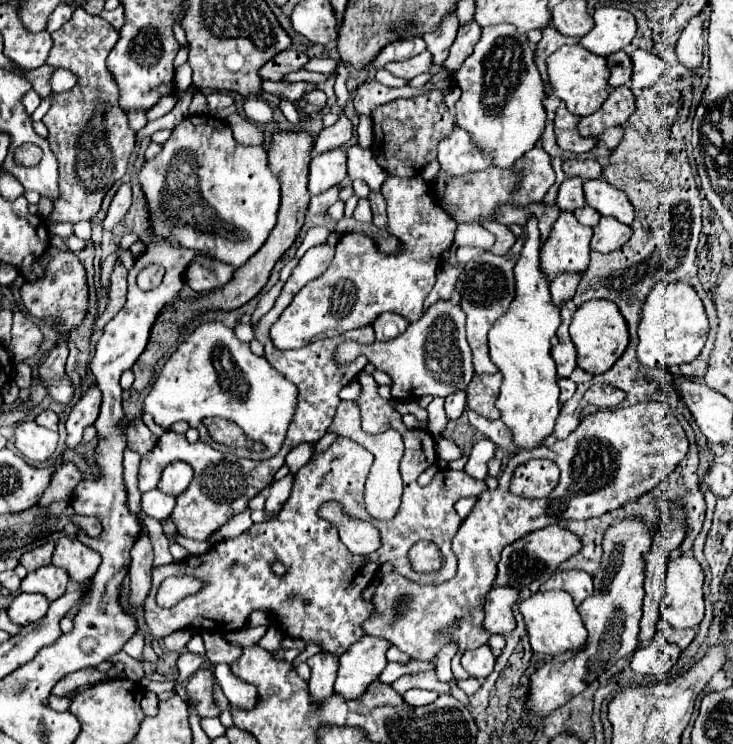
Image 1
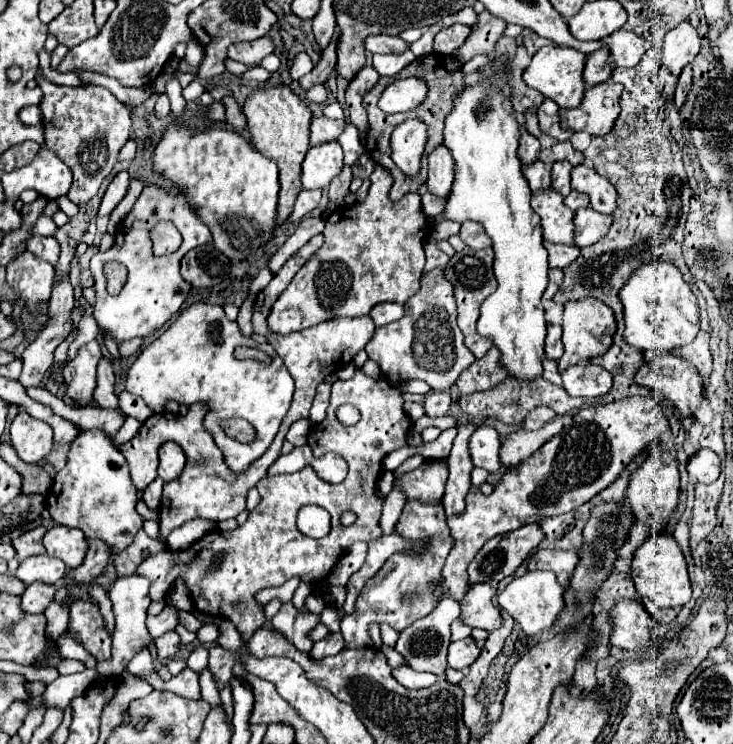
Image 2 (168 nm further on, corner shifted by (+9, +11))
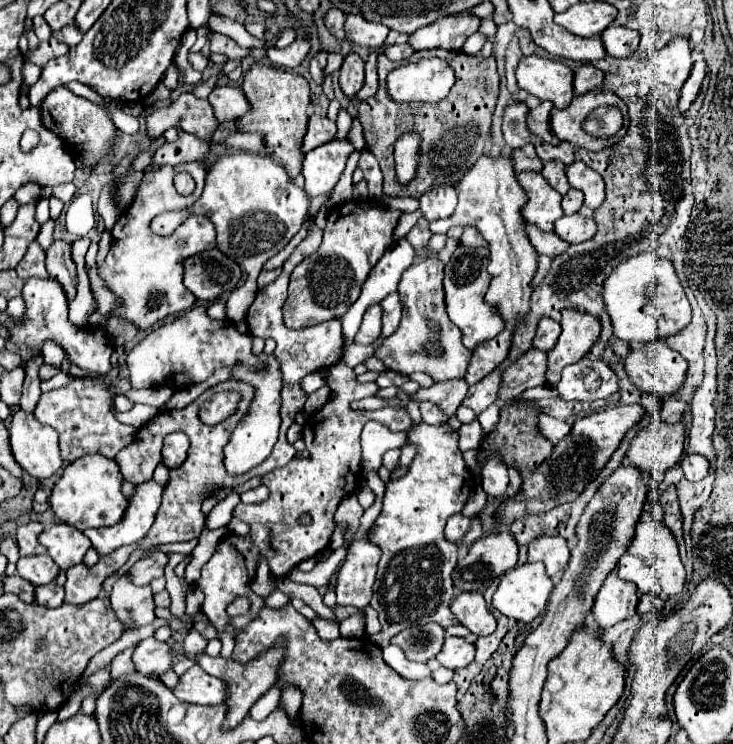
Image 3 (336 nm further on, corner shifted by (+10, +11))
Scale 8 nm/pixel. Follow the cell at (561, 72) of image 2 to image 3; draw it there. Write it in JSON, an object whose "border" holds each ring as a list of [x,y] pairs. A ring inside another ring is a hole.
{"border":[[[538,55],[522,57],[516,69],[516,79],[520,89],[536,95],[542,101],[552,101],[558,109],[564,109],[572,103],[574,73],[560,61]]]}

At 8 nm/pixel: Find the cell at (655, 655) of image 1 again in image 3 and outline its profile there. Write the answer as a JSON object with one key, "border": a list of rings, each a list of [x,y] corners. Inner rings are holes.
{"border":[[[614,571],[608,575],[606,583],[602,585],[600,593],[596,595],[592,615],[602,629],[610,629],[616,623],[636,615],[638,595],[636,587],[622,581]]]}

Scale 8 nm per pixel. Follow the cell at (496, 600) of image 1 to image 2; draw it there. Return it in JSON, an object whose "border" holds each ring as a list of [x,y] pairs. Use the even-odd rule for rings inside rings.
{"border":[[[485,583],[471,585],[461,599],[461,621],[469,627],[479,627],[485,631],[493,631],[501,627],[501,613],[493,603],[497,589]]]}

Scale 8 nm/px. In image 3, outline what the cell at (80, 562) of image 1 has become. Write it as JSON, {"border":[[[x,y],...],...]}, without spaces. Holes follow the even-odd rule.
{"border":[[[56,523],[40,533],[38,541],[48,549],[48,555],[58,563],[62,571],[82,563],[86,551],[92,547],[88,537],[72,525]]]}

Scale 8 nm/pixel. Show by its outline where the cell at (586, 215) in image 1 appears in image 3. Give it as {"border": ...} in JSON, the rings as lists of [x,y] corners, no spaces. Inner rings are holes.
{"border":[[[570,189],[562,199],[562,209],[566,215],[572,215],[572,213],[580,211],[582,203],[584,203],[584,195],[578,189]]]}

